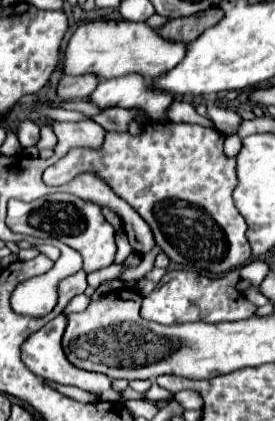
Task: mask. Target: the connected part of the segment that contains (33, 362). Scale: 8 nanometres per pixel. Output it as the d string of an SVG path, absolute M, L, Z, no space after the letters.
M60 314L56 316L50 324L46 324L44 328L40 328L36 334L32 334L24 346L22 346L22 362L38 376L42 376L44 380L52 380L52 382L58 382L58 384L66 384L66 386L76 386L80 390L86 390L86 392L96 392L96 394L102 394L108 390L108 382L110 378L104 376L104 374L96 374L96 372L84 372L72 364L68 364L68 358L64 356L64 350L62 350L62 334L64 334L64 324L68 324L68 318L66 314Z

